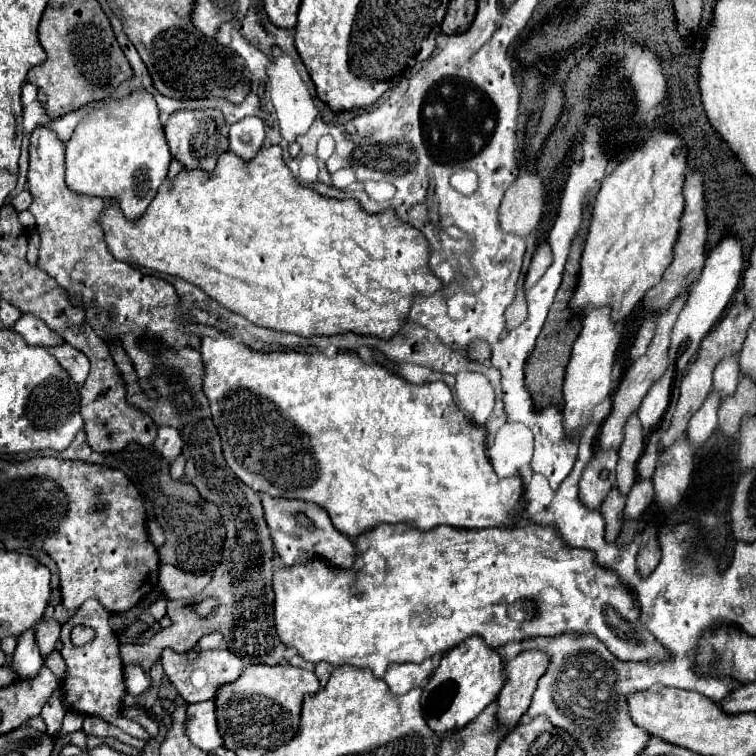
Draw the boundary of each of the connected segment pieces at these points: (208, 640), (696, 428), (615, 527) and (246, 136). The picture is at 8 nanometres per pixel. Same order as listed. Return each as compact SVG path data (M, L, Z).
M212 633L203 636L198 641L198 645L201 651L210 649L221 649L225 647L223 636L220 633Z
M709 393L701 409L691 417L689 427L687 427L687 441L691 447L701 447L717 427L717 409L721 405L721 399L717 393Z
M611 489L601 505L601 513L607 525L607 543L615 543L621 525L623 525L623 507L625 507L625 497L619 495L617 489Z
M245 117L229 129L229 149L245 161L255 157L257 149L263 147L263 139L265 127L259 117Z

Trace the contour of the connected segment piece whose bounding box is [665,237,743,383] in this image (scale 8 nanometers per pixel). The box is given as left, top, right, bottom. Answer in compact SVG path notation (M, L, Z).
M725 237L707 257L705 267L697 283L691 287L685 307L679 313L679 319L671 331L671 347L669 347L669 365L665 371L665 377L671 375L671 383L675 379L675 369L685 363L697 353L701 339L711 331L711 327L721 319L725 307L731 301L731 295L735 293L739 279L743 271L743 253L741 253L741 243L735 241L733 237Z

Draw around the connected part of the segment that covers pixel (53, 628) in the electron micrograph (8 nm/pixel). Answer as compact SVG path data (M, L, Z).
M45 617L35 625L35 639L42 657L47 657L55 649L55 643L59 639L59 629L61 625L55 619L45 619Z

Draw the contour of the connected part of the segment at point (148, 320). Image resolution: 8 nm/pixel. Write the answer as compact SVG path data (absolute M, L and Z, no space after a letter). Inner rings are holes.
M35 127L31 133L27 181L33 195L29 211L35 215L37 231L41 235L39 269L49 273L67 293L81 293L81 303L93 331L105 341L109 341L109 337L119 337L133 359L145 393L151 398L159 397L155 389L147 385L155 359L143 353L135 341L141 335L151 335L163 339L175 349L189 345L189 333L183 333L181 329L185 321L179 315L173 287L155 275L143 275L129 263L119 263L109 253L103 231L97 225L105 203L101 197L79 195L67 187L65 143L49 127Z

